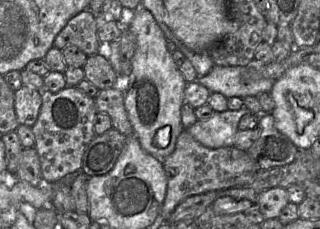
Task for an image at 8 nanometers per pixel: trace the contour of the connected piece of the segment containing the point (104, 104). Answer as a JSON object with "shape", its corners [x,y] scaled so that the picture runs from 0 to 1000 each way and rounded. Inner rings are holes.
{"shape":[[[341,384],[313,393],[297,428],[306,489],[331,493],[350,520],[350,559],[391,594],[419,585],[413,541],[403,528],[391,476],[391,406],[378,384]]]}

